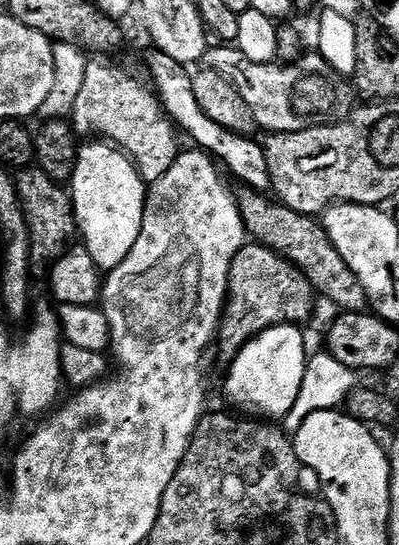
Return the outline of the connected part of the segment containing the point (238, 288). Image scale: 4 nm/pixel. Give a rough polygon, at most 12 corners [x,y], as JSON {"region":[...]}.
{"region":[[248,243],[232,261],[219,355],[299,325],[316,290],[298,265]]}

